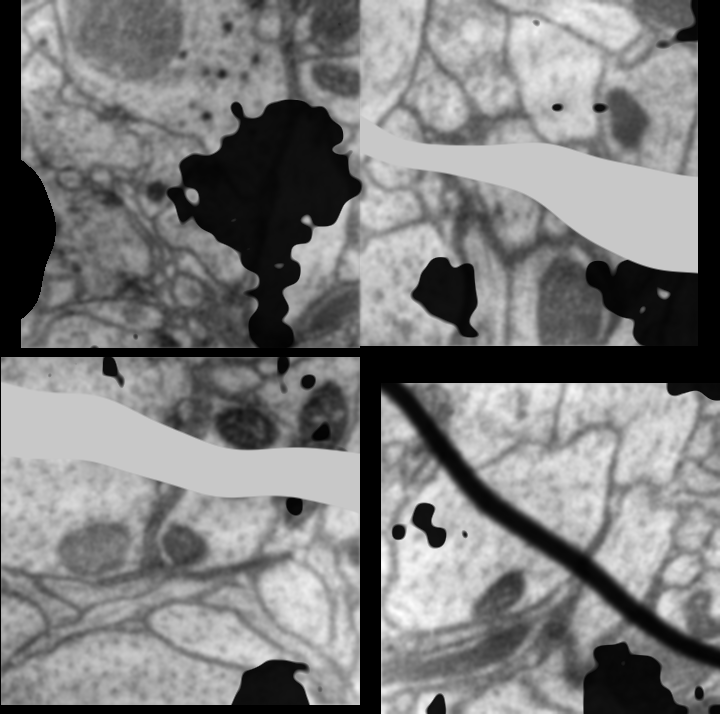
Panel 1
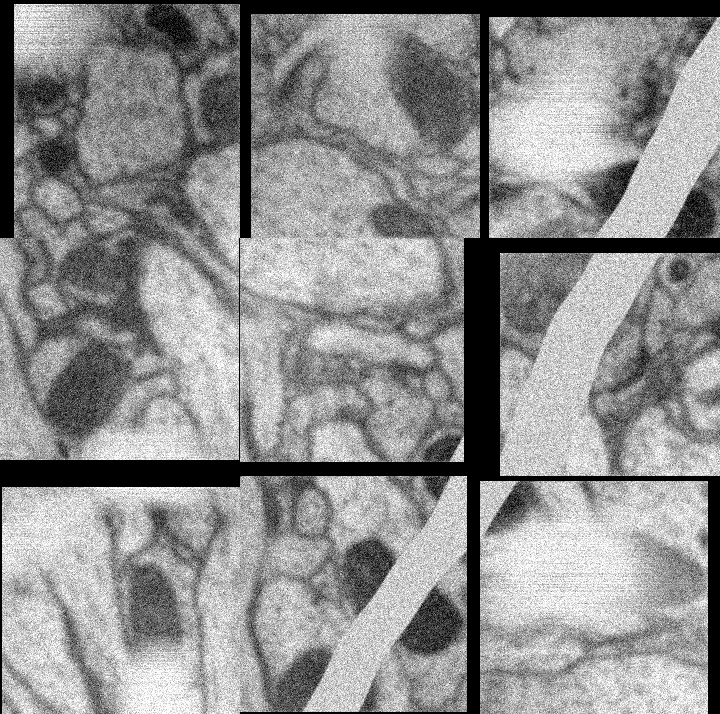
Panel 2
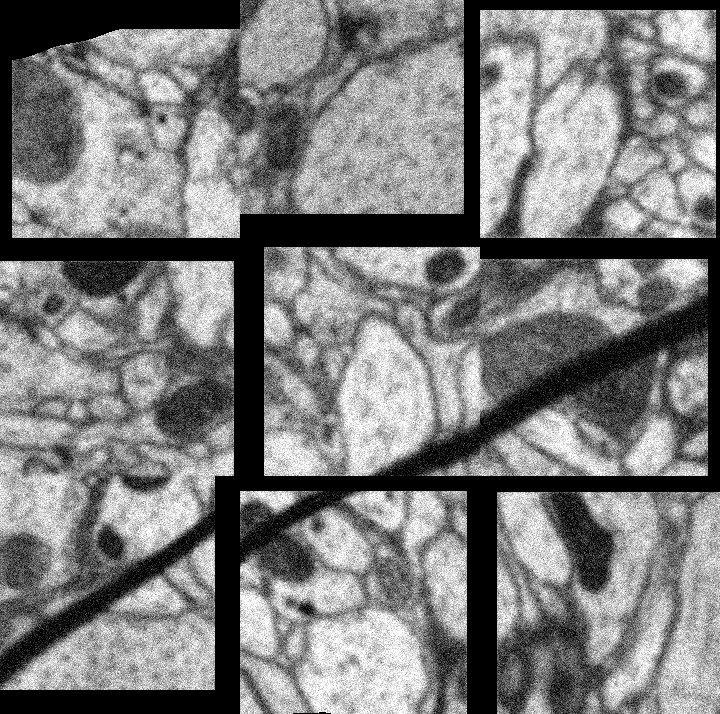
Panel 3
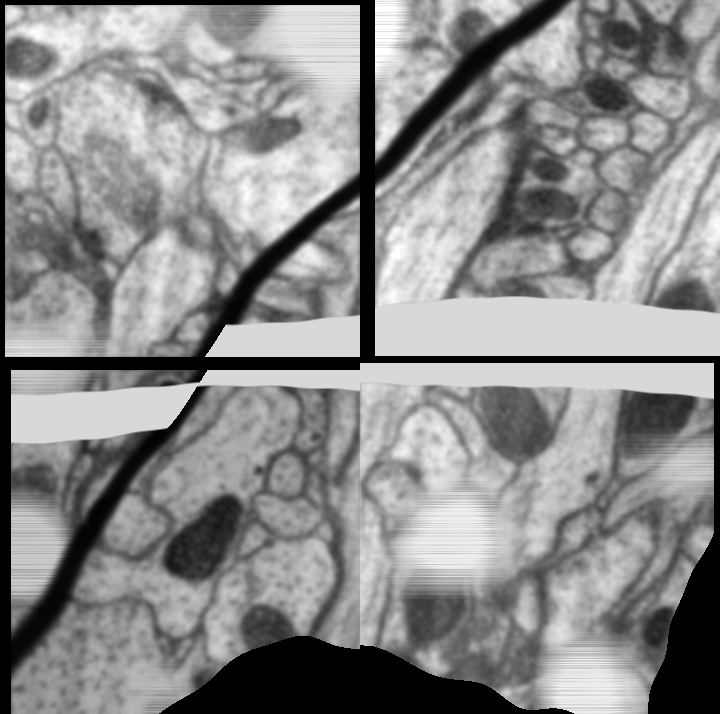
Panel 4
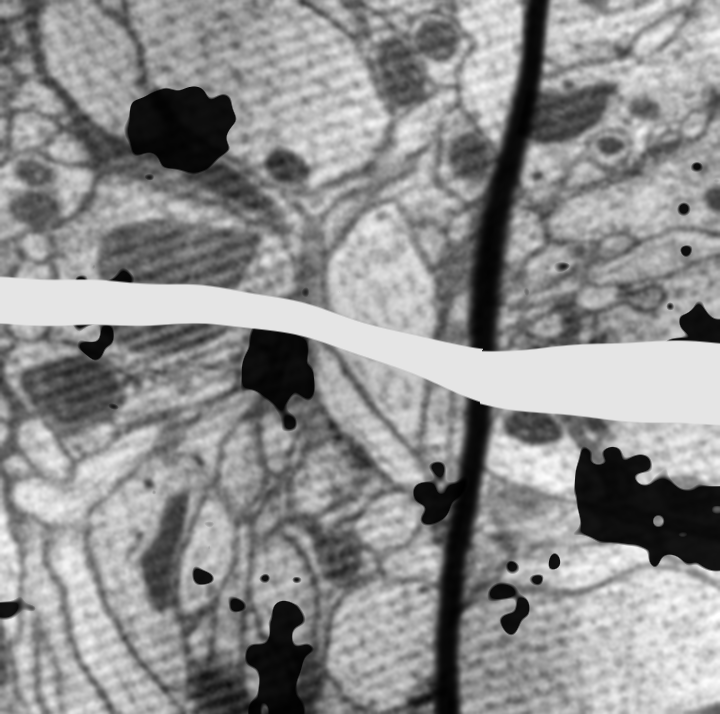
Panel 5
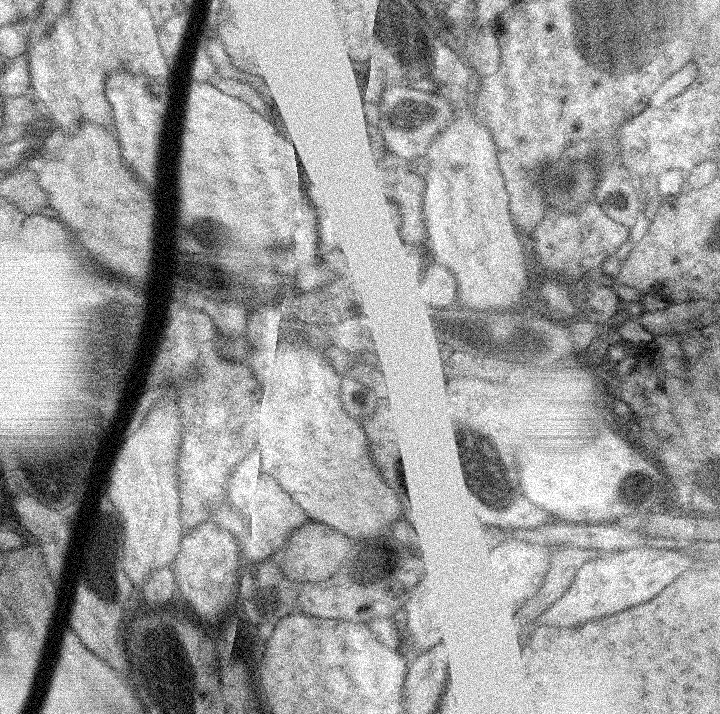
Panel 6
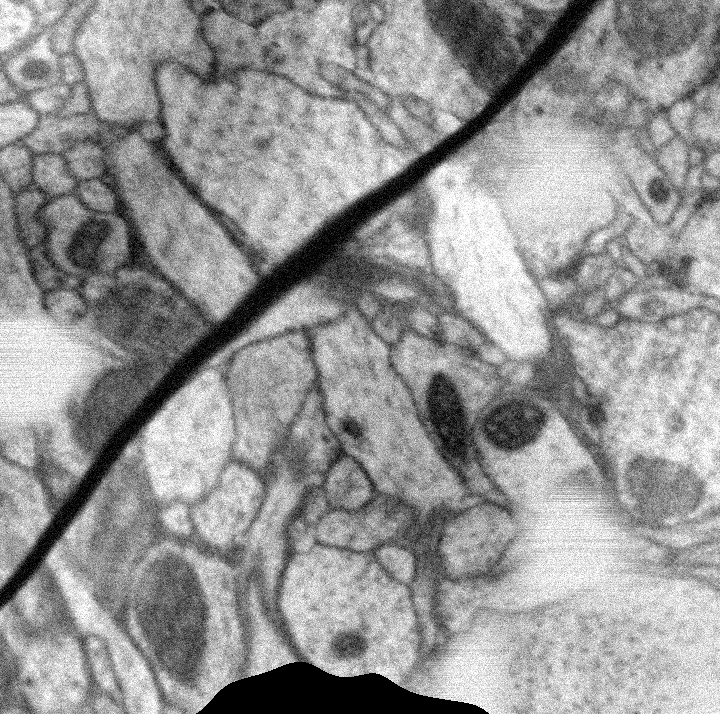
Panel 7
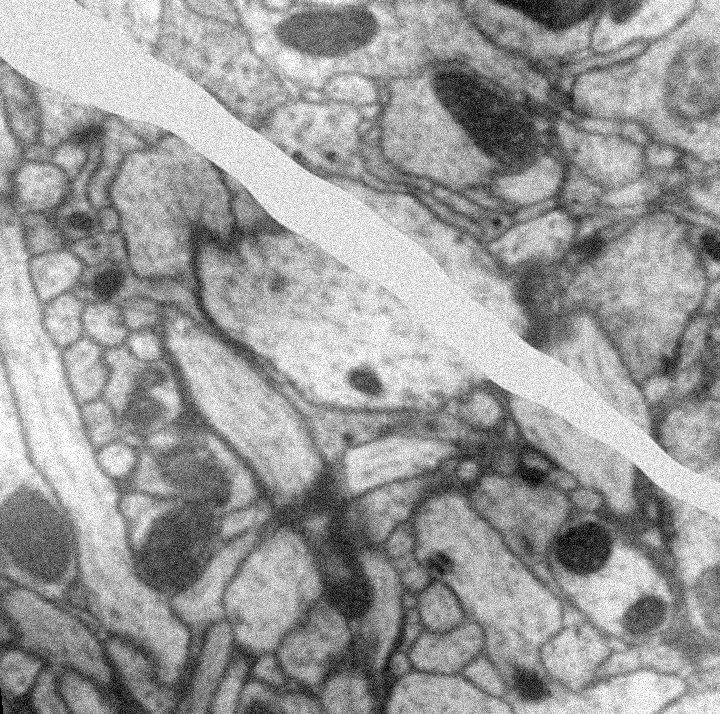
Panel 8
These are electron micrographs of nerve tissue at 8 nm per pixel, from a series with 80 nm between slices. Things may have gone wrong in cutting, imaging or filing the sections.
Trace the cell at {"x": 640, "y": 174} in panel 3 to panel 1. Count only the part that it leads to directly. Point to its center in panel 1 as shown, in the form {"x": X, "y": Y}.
{"x": 695, "y": 533}

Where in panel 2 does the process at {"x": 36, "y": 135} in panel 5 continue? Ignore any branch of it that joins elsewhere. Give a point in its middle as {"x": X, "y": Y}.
{"x": 59, "y": 202}

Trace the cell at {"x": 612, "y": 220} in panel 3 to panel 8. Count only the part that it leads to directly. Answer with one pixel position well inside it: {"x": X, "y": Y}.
{"x": 146, "y": 346}

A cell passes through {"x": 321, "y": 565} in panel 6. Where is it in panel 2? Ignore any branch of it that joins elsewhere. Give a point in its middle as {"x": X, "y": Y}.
{"x": 310, "y": 510}

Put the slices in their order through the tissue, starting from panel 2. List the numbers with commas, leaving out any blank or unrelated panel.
2, 4, 8, 7, 1, 6, 3, 5

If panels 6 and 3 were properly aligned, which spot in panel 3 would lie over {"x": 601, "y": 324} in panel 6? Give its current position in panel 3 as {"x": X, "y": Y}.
{"x": 102, "y": 418}

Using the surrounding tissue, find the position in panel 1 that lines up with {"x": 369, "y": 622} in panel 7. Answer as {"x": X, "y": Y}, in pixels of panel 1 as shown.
{"x": 383, "y": 300}

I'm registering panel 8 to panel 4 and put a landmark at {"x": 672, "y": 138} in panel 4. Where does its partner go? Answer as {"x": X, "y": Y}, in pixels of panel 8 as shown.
{"x": 51, "y": 322}

